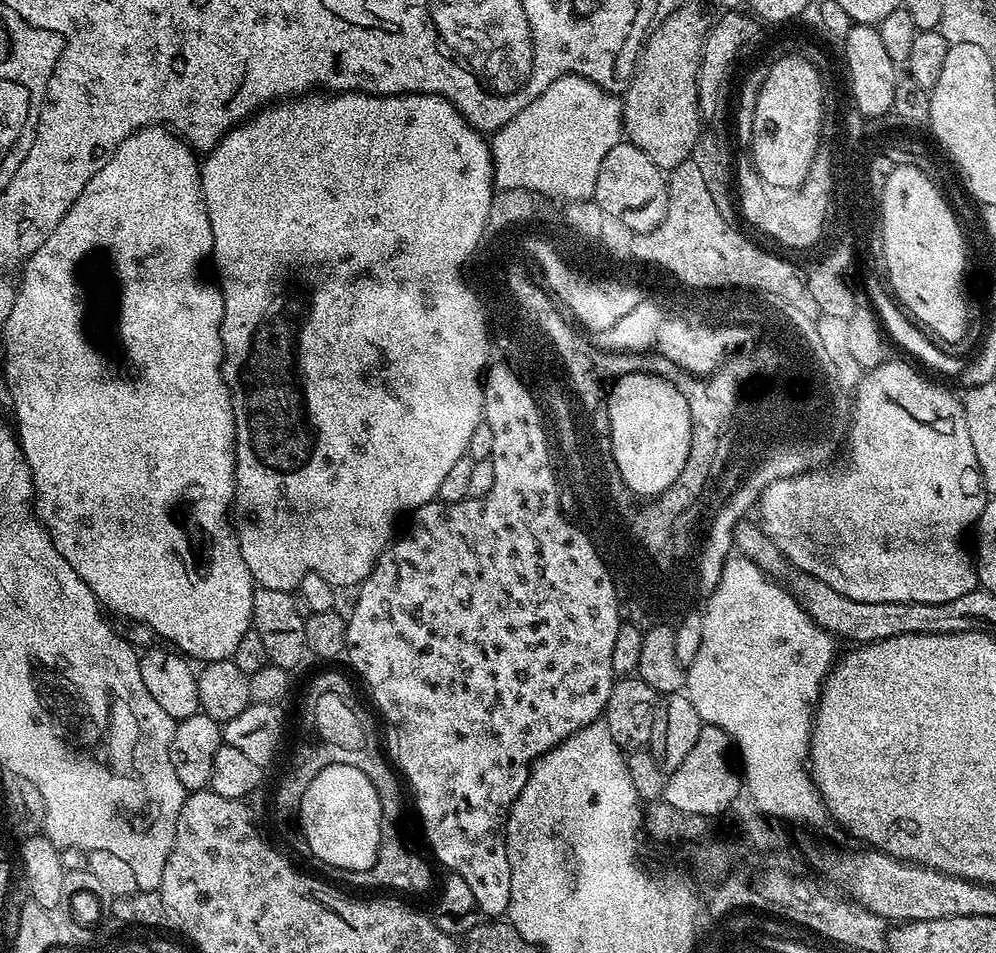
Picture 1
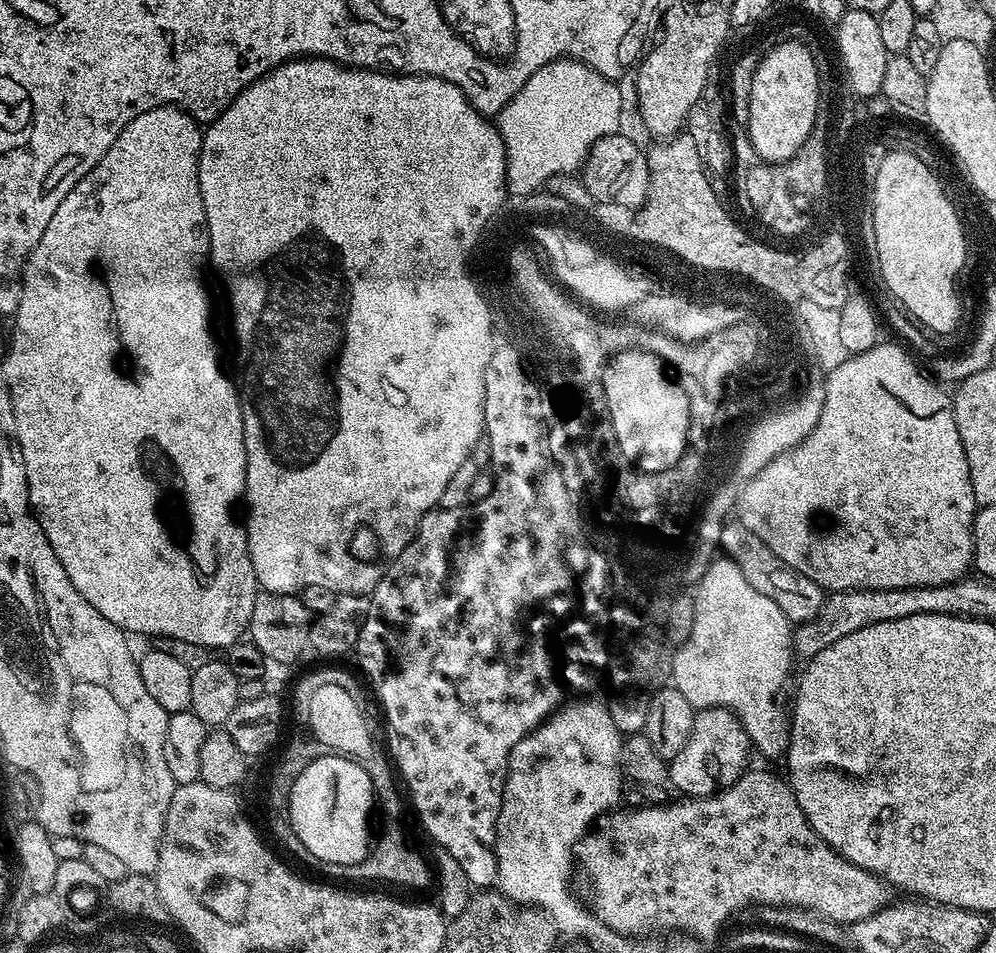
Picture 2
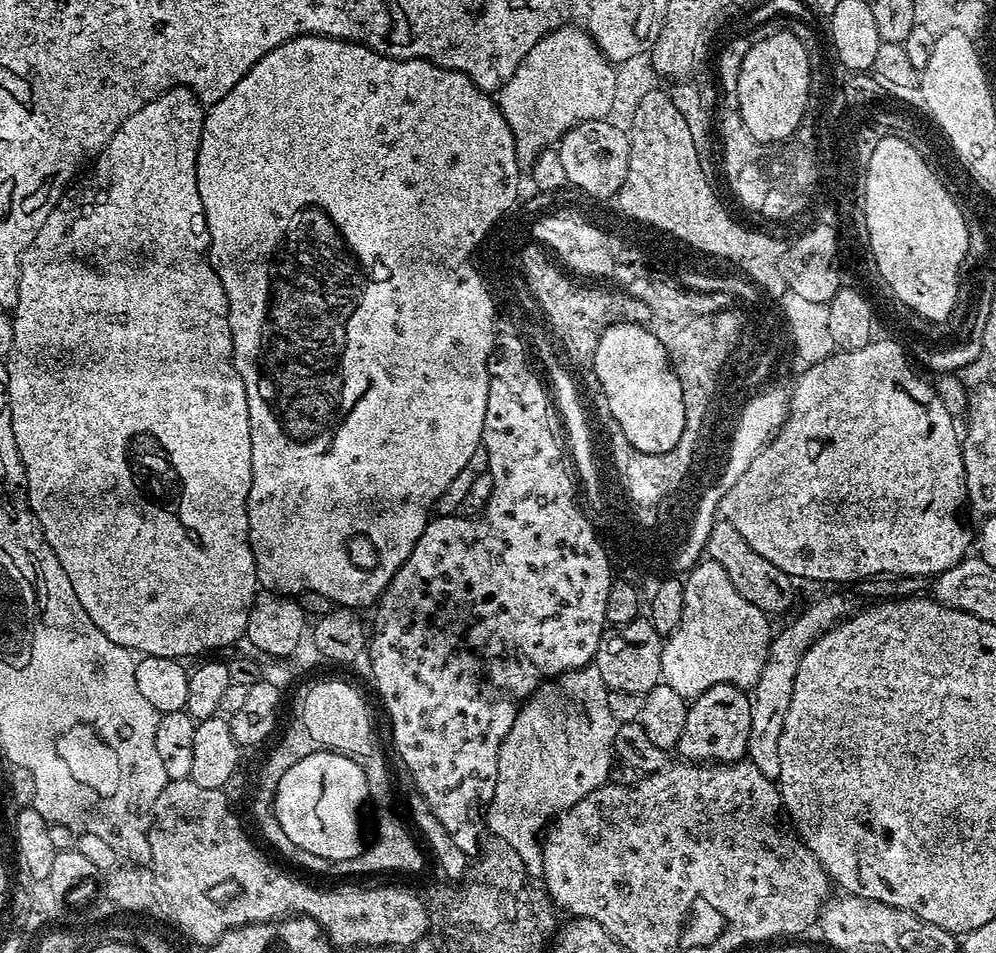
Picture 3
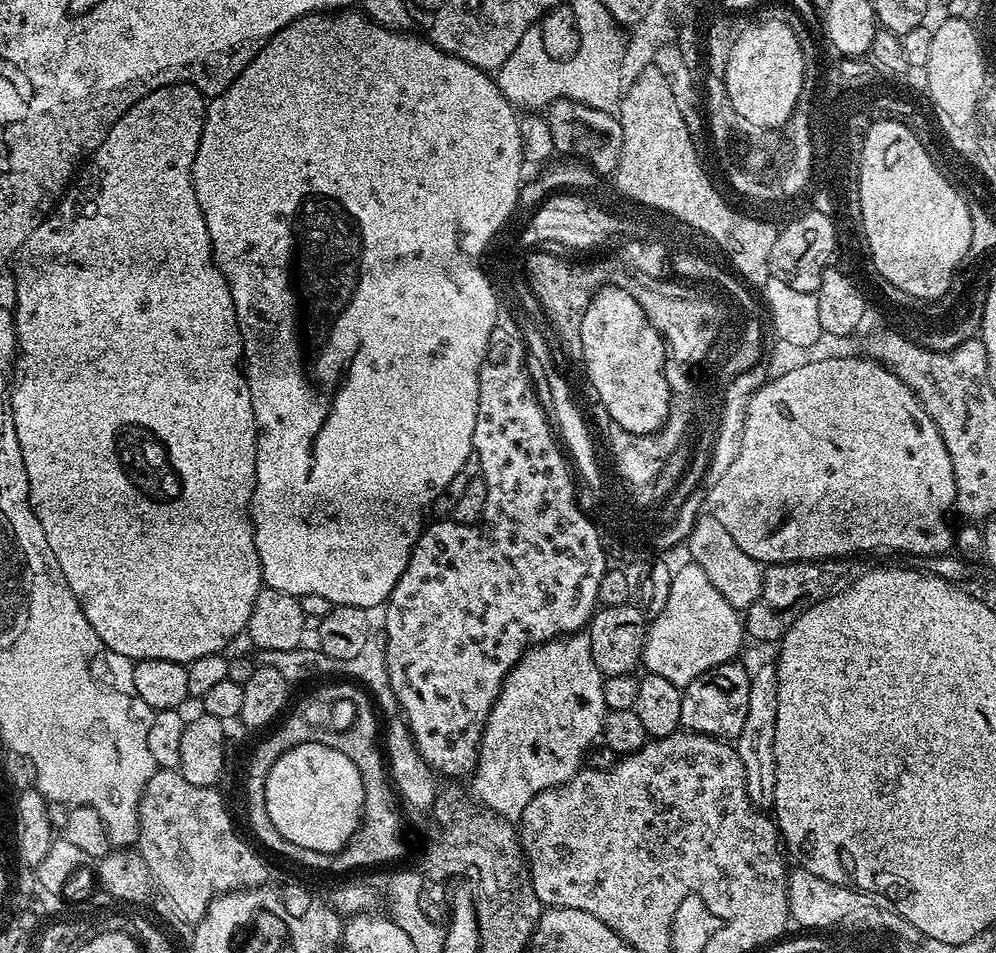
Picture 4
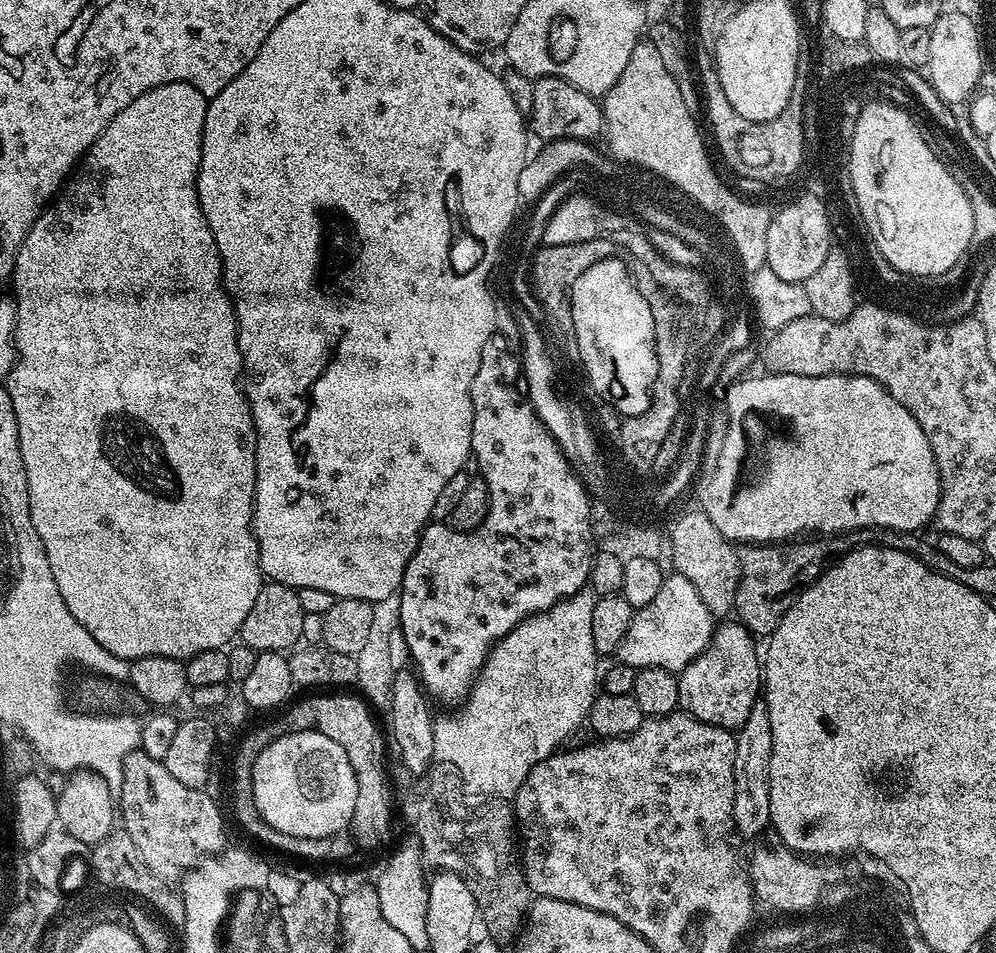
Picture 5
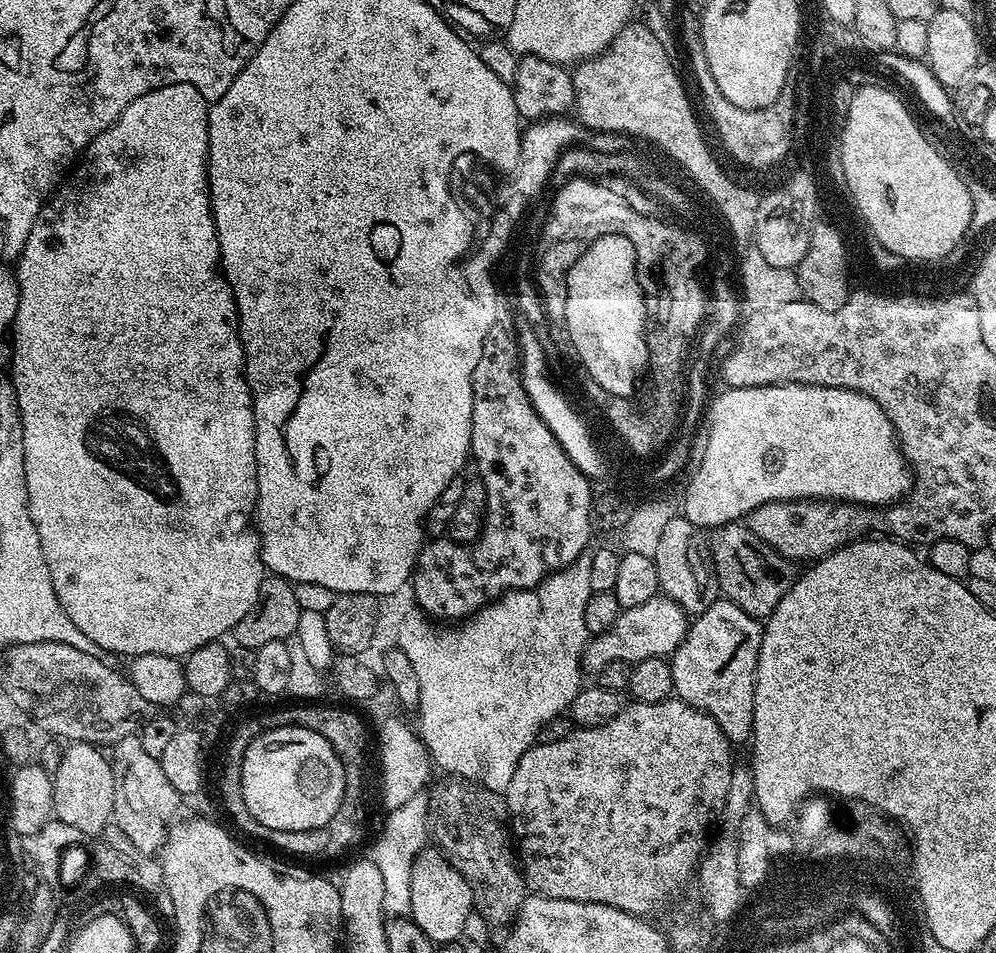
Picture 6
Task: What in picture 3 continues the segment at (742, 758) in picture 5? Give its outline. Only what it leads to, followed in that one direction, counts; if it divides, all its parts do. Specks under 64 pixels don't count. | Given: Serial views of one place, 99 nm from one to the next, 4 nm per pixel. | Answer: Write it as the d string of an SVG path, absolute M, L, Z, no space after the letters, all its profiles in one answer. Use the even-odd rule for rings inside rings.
M828 590L825 596L817 598L813 604L808 604L784 629L777 631L768 645L768 657L762 666L762 674L758 674L758 682L750 689L752 705L750 706L750 742L748 743L747 759L751 760L762 774L766 774L771 780L779 781L780 767L778 766L778 738L782 738L782 726L786 718L786 710L790 706L790 697L794 695L794 677L798 675L798 662L802 662L802 654L812 645L813 641L827 632L834 624L840 623L847 616L853 615L857 607L856 600L848 593L848 590Z

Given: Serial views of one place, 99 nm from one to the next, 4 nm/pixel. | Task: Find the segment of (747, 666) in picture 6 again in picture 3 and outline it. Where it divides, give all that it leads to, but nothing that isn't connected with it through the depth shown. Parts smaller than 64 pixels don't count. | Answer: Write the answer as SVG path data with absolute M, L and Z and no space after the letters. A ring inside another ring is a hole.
M715 684L702 694L698 694L689 703L686 714L686 726L682 730L682 738L676 743L675 751L681 752L688 762L731 762L745 759L750 742L750 706L751 695L745 689L733 684Z

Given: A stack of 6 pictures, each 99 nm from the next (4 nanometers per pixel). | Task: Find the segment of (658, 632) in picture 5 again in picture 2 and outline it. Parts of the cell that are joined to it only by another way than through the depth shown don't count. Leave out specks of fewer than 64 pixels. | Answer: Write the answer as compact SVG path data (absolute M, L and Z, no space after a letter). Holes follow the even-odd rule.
M727 558L713 559L702 578L694 585L694 627L690 630L690 638L686 638L686 642L679 645L672 652L672 675L670 677L671 687L676 688L684 697L686 702L690 702L693 708L699 710L702 708L730 708L742 722L742 726L746 730L749 740L752 741L753 749L764 756L780 756L783 757L788 750L788 730L790 727L789 717L780 709L780 691L784 688L784 683L788 680L788 675L792 672L792 659L794 653L792 651L792 633L794 625L791 620L786 618L786 614L782 614L782 610L775 602L770 602L770 598L766 598L766 594L758 594L758 590L754 590L754 586L750 586L750 582L746 582L746 578L742 575L742 570L738 570L738 566L733 560Z

